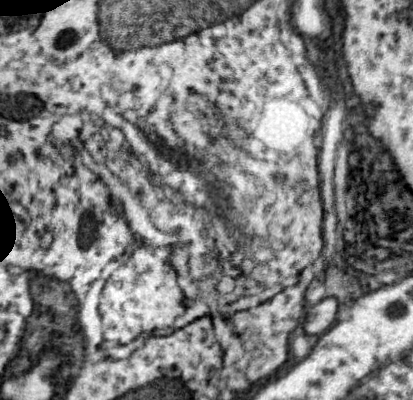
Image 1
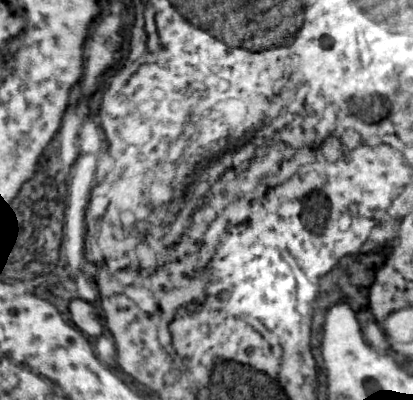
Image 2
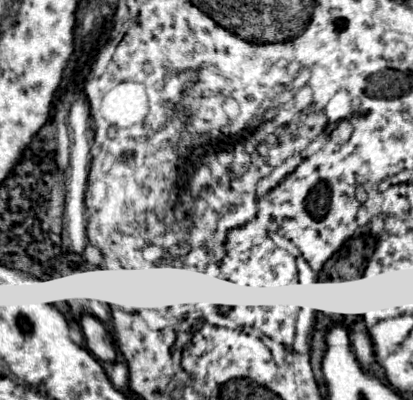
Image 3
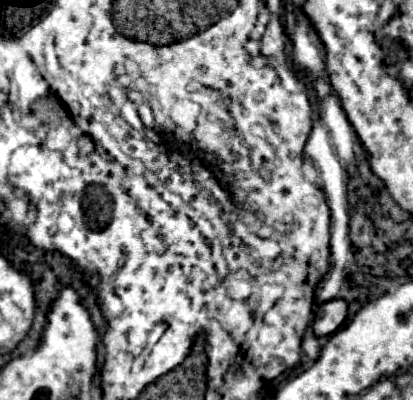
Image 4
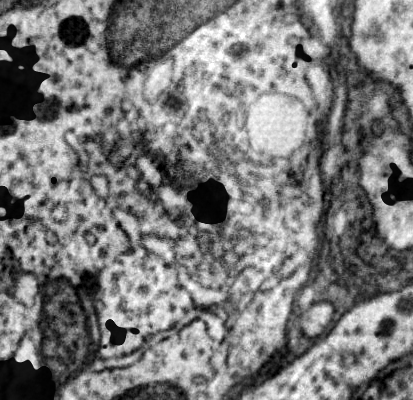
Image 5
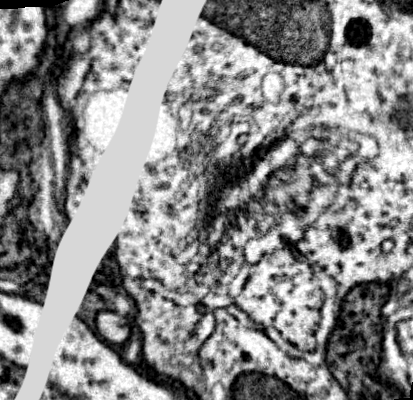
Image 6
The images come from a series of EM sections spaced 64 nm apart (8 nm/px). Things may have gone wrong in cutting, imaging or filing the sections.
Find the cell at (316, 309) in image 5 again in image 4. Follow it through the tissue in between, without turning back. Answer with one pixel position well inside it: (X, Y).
(328, 317)

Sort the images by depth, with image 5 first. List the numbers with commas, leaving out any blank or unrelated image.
5, 6, 1, 3, 2, 4

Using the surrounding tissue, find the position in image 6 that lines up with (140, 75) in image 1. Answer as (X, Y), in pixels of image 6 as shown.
(290, 87)

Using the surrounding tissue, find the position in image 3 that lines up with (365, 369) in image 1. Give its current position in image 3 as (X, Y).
(63, 399)

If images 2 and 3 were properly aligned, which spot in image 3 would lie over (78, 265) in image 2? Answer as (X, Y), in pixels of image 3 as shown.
(80, 252)

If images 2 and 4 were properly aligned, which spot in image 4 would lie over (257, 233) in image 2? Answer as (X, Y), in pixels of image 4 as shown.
(157, 233)

